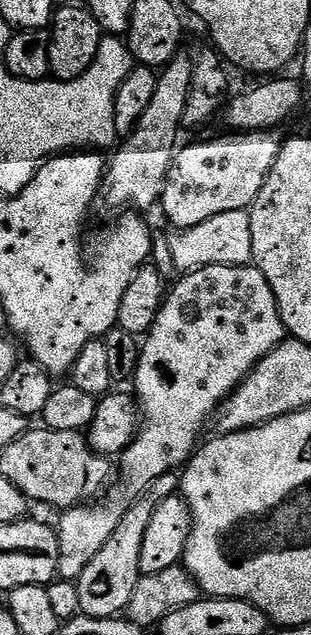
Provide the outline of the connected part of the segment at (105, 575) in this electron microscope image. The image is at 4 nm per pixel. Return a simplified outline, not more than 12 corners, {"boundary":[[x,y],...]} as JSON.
{"boundary":[[161,475],[127,506],[77,579],[79,613],[119,617],[137,587],[153,513],[176,496]]}

